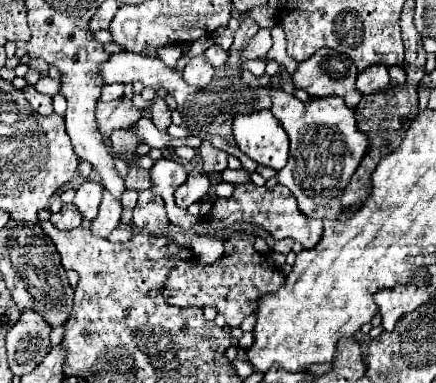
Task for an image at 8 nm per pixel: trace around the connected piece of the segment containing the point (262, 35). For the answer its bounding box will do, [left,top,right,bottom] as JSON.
[240,29,272,59]

